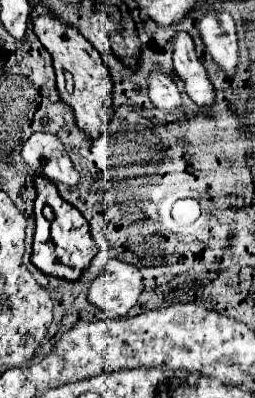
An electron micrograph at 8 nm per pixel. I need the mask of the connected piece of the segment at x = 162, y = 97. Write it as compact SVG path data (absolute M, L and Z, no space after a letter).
M151 71L147 77L149 83L149 99L151 103L167 113L177 113L181 107L181 97L179 97L179 87L175 85L173 79L169 79L161 71Z

